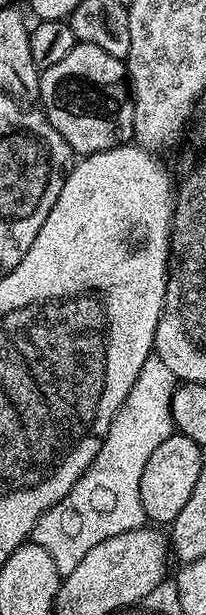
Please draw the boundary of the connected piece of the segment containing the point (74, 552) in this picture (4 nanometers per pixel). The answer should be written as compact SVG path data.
M150 357L142 365L130 393L124 399L123 405L112 419L110 429L94 457L94 461L78 477L78 481L70 489L66 497L62 497L60 503L54 504L50 510L44 511L40 520L36 522L30 536L31 542L37 543L46 552L50 553L57 563L57 569L61 576L70 574L78 569L78 561L94 549L94 545L102 545L110 537L118 537L118 533L126 533L130 529L128 523L128 498L139 496L140 478L142 469L146 469L146 461L150 461L150 453L166 441L174 433L172 426L172 395L176 391L178 380L175 375L166 369L162 360Z

